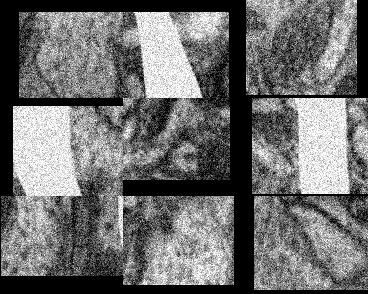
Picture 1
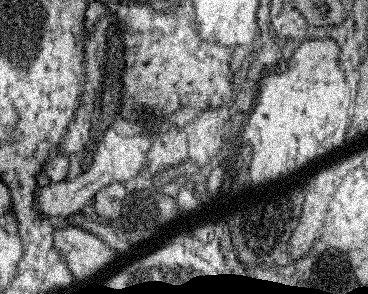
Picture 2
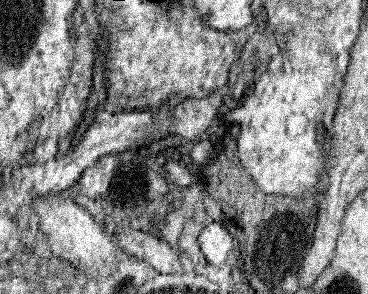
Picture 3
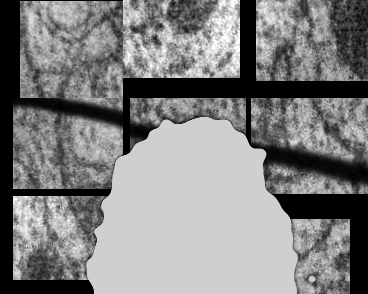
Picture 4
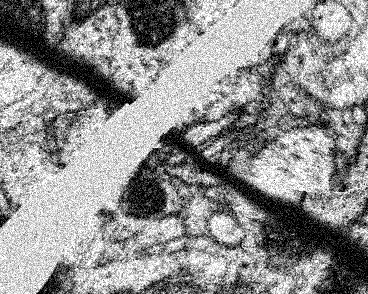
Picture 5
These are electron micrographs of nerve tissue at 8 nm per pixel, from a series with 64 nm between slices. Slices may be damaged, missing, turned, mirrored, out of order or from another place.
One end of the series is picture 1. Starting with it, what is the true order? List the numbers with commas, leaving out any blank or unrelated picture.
1, 2, 3, 4, 5

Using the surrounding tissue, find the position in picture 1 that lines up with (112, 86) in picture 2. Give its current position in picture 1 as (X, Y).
(80, 247)

